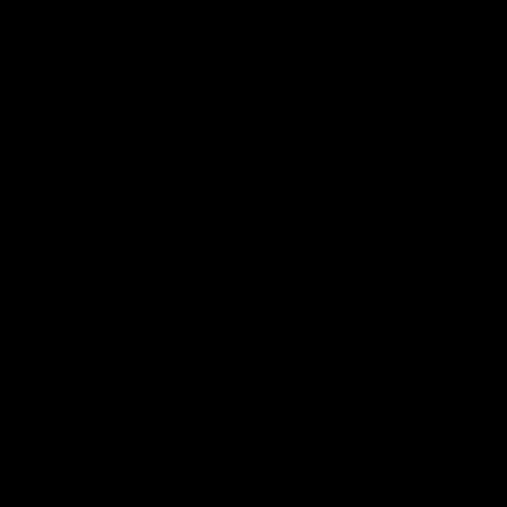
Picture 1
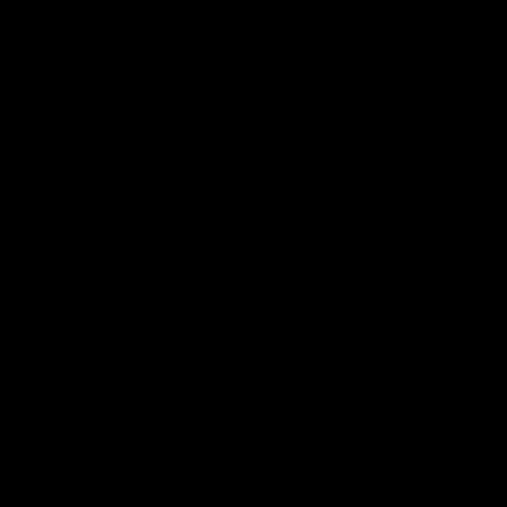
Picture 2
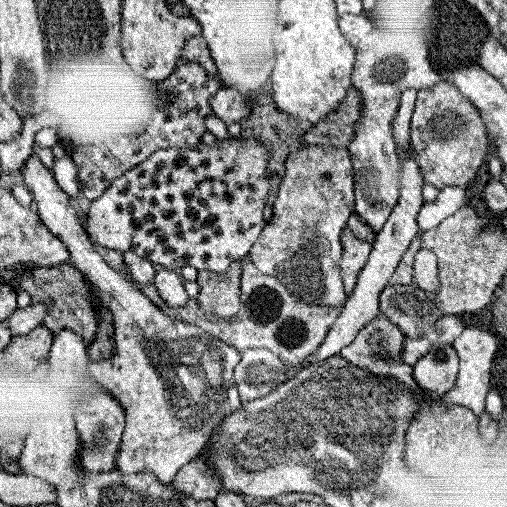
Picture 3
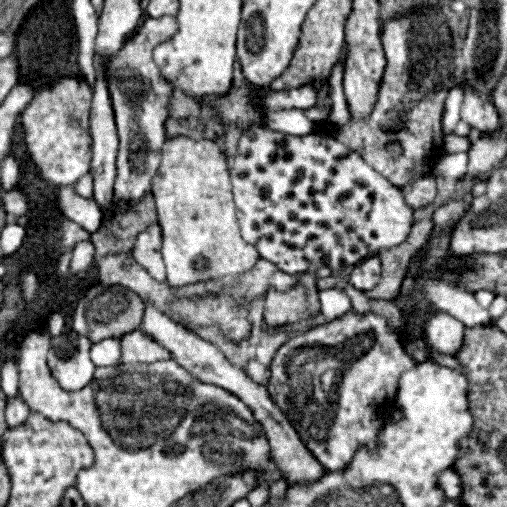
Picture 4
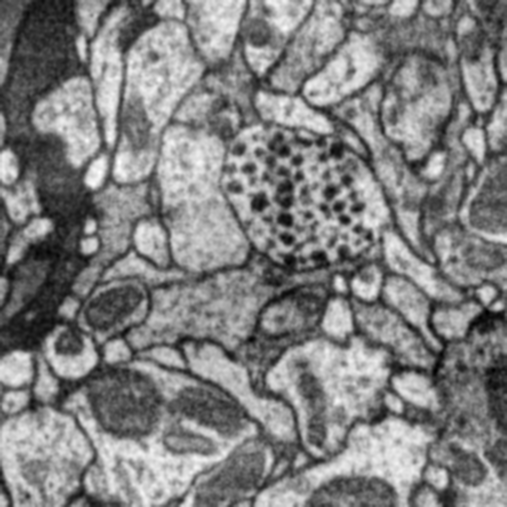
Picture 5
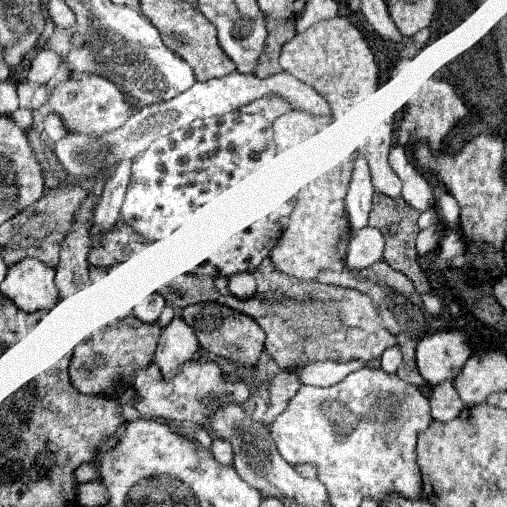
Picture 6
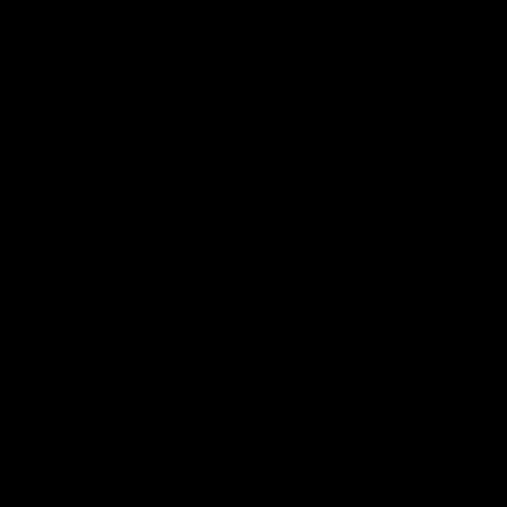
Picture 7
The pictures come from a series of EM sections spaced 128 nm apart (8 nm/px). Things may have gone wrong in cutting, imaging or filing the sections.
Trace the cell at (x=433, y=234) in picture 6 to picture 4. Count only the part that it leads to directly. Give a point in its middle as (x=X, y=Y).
(x=82, y=256)

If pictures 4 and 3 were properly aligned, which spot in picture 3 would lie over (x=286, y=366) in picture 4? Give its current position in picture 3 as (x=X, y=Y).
(x=220, y=366)

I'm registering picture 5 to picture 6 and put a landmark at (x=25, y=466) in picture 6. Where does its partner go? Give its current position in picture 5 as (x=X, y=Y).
(x=486, y=461)

